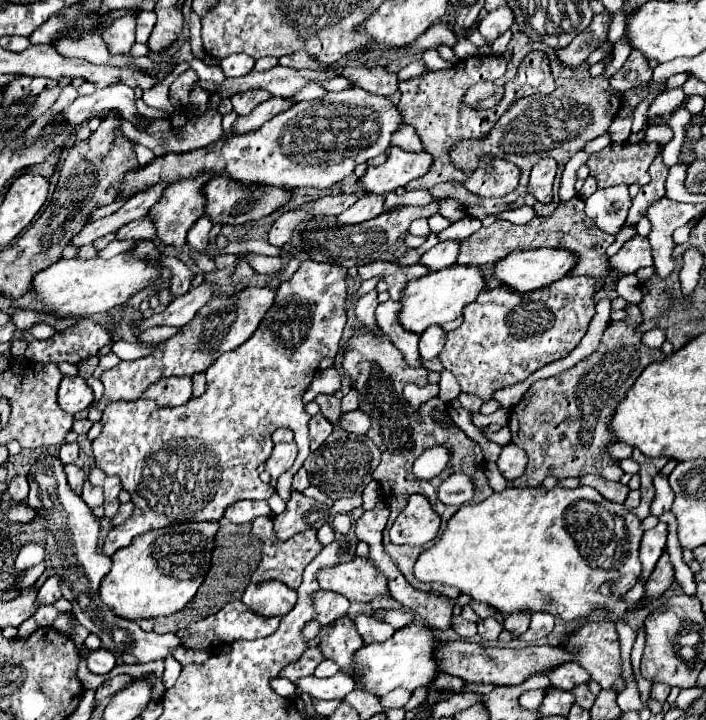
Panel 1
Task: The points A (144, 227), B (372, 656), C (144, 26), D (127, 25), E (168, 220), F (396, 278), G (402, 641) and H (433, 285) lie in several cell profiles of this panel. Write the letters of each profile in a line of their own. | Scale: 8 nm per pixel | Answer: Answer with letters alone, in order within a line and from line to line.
A
B G
C
D
E
F
H

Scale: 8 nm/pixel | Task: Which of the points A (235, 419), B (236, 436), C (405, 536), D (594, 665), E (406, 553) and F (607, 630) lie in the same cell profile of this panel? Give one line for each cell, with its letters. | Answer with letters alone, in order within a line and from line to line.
A B
C
D F
E

